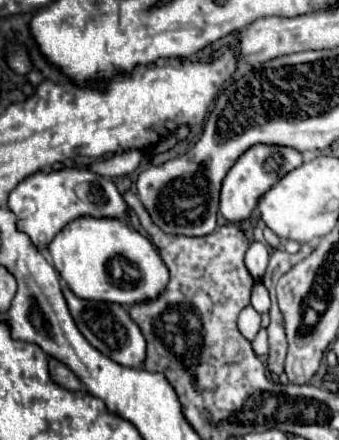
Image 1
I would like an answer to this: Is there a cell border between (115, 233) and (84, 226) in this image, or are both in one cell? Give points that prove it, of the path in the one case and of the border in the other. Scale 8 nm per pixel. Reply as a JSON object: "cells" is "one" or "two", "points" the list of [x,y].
{"cells":"one","points":[[101,228]]}

